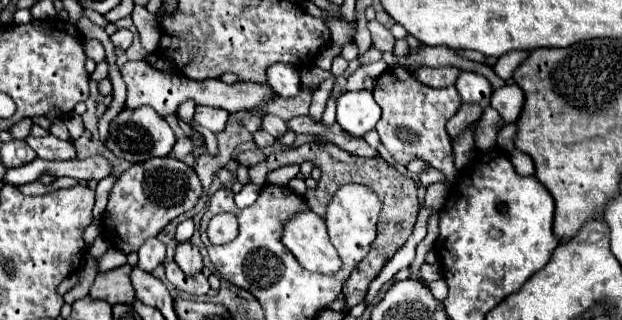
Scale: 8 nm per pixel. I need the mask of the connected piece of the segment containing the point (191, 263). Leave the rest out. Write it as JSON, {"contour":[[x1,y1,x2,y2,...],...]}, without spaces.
{"contour":[[192,242,178,244,174,260,186,276,196,276,198,272,202,272,202,256]]}

